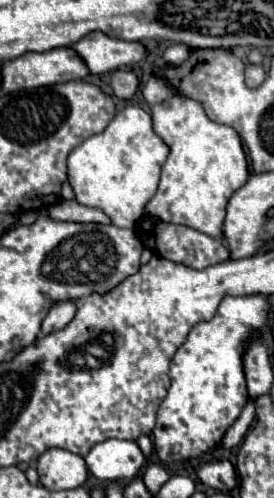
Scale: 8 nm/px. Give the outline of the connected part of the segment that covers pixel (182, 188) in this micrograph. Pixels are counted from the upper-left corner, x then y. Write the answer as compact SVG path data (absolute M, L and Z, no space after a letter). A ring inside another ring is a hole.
M180 94L152 106L152 128L168 144L170 154L162 166L158 190L146 204L146 214L222 238L226 202L248 180L240 136L230 126L212 122L198 102Z

